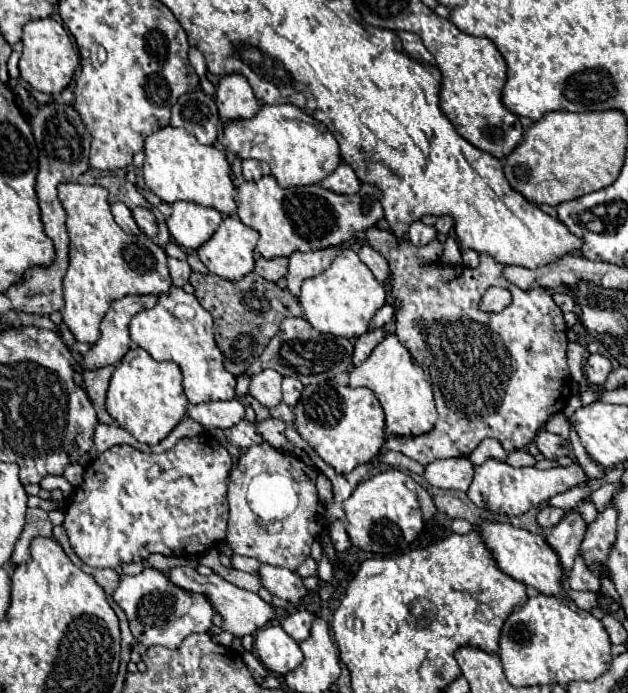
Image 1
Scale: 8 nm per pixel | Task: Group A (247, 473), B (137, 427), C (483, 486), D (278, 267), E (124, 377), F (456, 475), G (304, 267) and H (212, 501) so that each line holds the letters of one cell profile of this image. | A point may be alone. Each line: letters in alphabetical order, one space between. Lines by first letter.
A
B E
C
D
F
G
H

